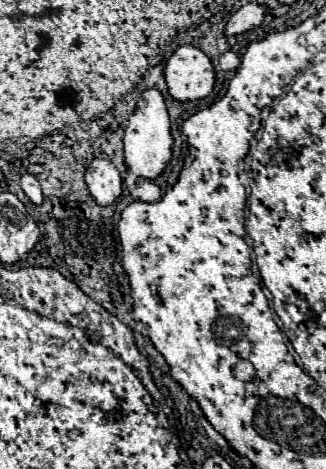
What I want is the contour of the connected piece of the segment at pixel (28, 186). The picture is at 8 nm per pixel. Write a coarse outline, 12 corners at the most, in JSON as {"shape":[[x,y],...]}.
{"shape":[[32,174],[22,176],[22,190],[32,204],[44,200],[38,180]]}

